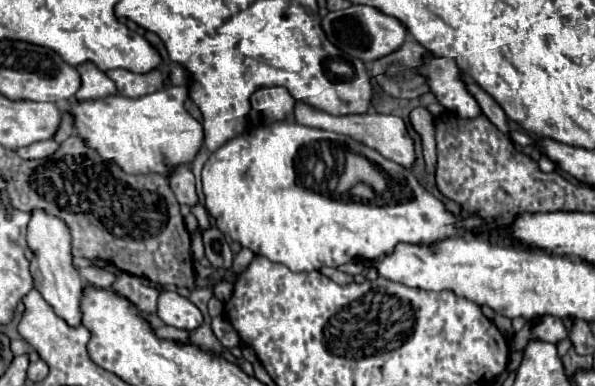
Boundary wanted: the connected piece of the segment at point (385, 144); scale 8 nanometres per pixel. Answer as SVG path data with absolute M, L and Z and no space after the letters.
M297 103L295 105L295 121L297 123L305 123L307 127L317 127L317 129L327 129L327 131L335 131L341 135L349 135L351 139L357 139L359 143L365 143L371 149L377 149L385 159L391 159L399 165L403 165L405 169L411 169L415 165L415 141L407 131L407 125L401 117L397 115L381 115L381 113L367 113L367 115L329 115L323 111L317 111L305 103Z

